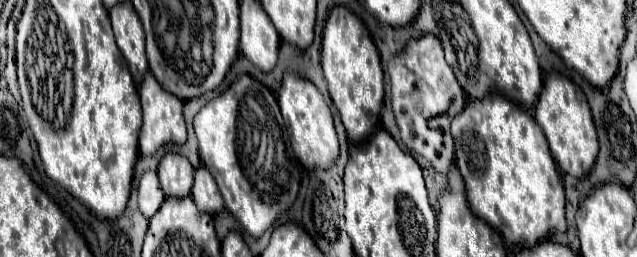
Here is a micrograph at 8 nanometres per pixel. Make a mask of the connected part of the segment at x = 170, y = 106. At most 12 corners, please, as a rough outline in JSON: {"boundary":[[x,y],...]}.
{"boundary":[[150,71],[138,95],[140,153],[186,141],[182,101]]}

